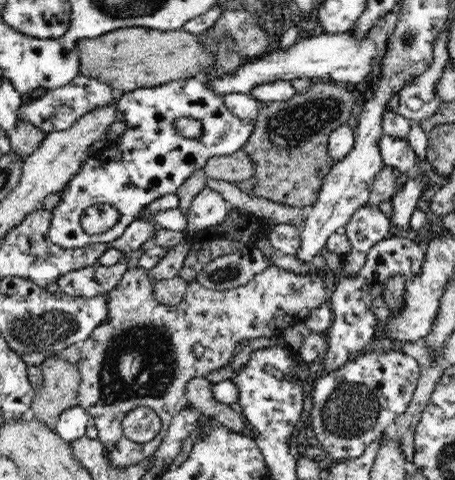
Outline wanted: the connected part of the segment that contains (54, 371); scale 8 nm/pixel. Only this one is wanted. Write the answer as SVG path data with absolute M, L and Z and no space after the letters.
M57 353L39 366L43 374L43 385L40 389L34 389L32 412L35 419L51 429L56 429L61 413L79 405L81 376L78 364L67 361Z

